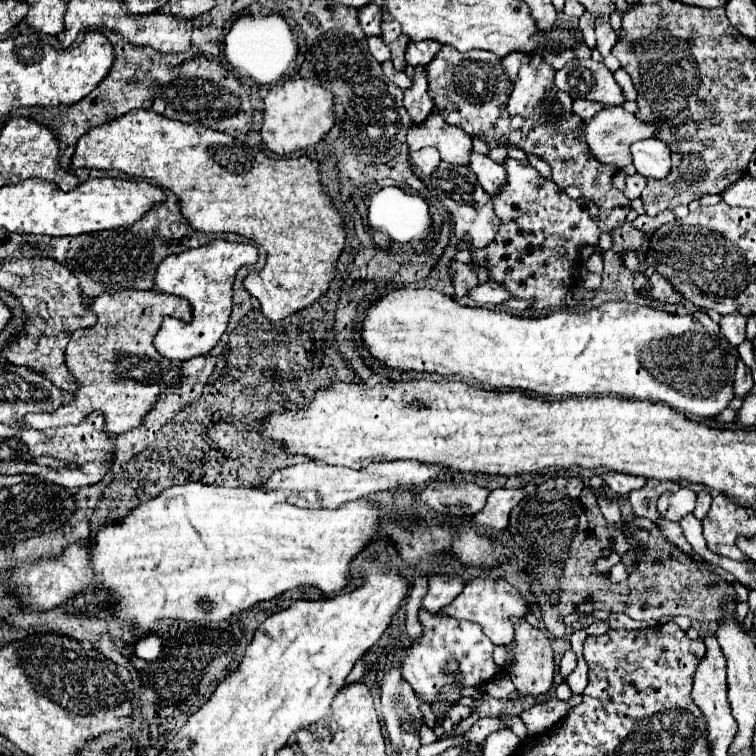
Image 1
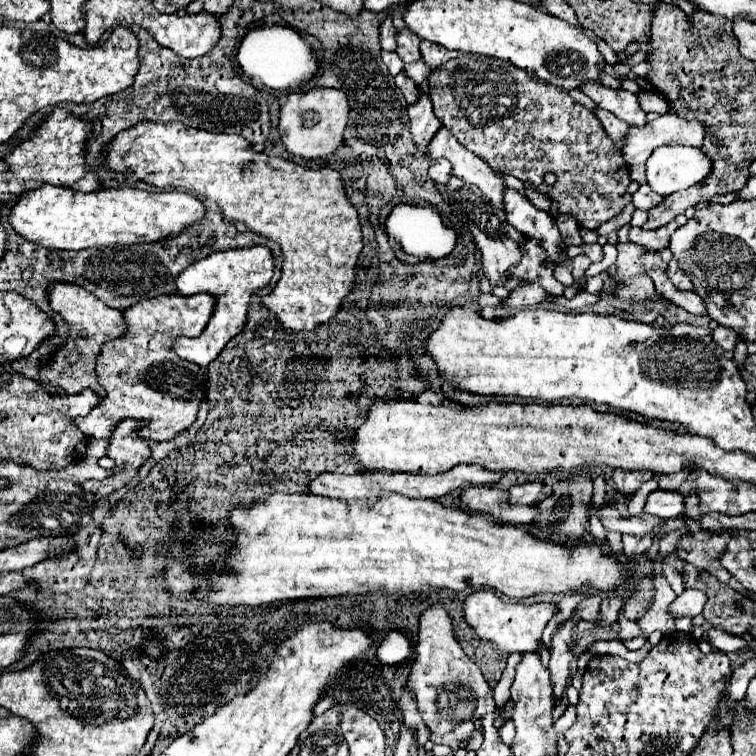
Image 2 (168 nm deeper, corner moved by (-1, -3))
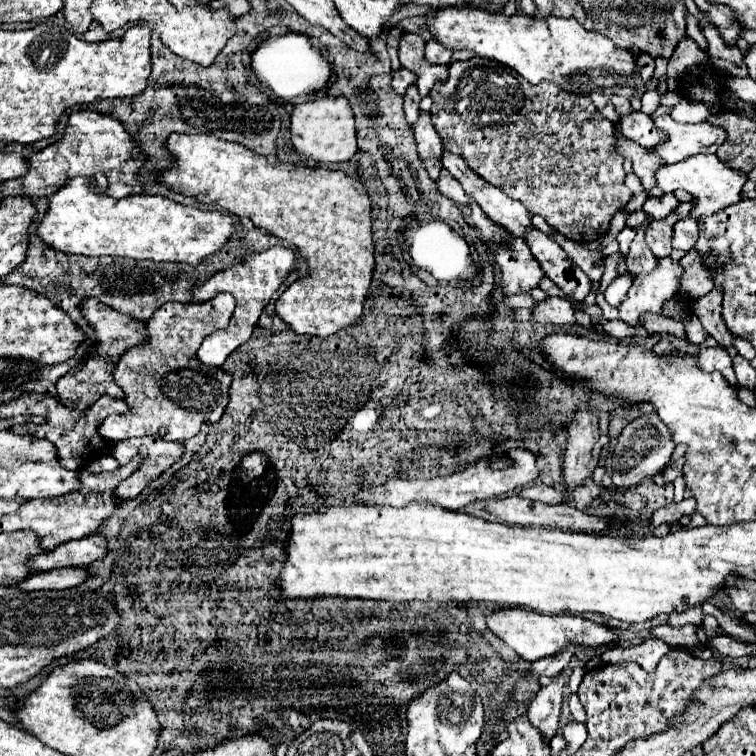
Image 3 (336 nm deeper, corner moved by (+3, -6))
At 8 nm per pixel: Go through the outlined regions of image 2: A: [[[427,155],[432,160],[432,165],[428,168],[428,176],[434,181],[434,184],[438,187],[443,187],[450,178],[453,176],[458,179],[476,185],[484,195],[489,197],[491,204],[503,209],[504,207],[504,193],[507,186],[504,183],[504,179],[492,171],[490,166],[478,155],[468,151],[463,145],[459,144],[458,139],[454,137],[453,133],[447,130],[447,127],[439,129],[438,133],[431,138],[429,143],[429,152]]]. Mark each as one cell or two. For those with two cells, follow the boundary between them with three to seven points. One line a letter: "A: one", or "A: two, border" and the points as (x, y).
A: two, border (433, 160), (438, 157), (445, 158), (451, 165), (454, 175)

